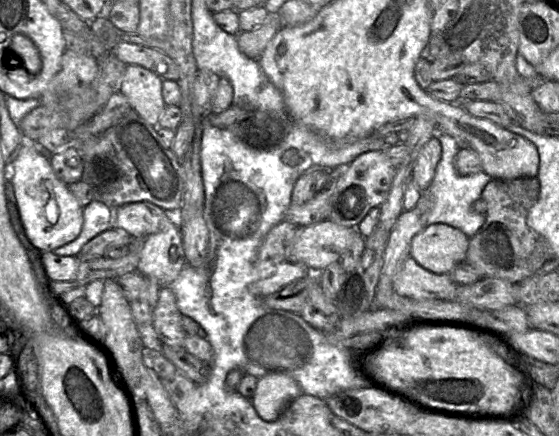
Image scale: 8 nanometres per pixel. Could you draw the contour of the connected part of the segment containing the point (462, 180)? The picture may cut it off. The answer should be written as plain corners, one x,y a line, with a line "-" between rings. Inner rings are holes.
437,133
441,143
442,153
437,165
434,178
429,187
422,192
425,199
431,201
431,210
427,218
427,224
446,224
462,231
466,236
472,235
482,228
486,221
486,215
472,212
471,205
481,199
485,186
491,181
484,170
470,175
461,175
455,167
455,157
459,151
459,144
450,135

